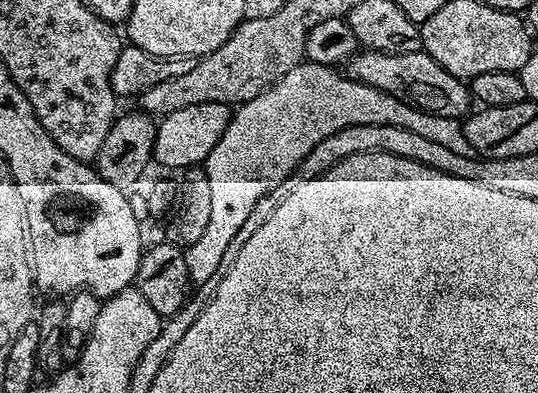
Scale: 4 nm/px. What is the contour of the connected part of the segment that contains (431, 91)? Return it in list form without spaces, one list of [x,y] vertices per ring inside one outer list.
[[[360,50],[347,61],[346,72],[354,80],[361,80],[363,84],[374,86],[418,110],[433,112],[442,118],[460,120],[467,117],[474,104],[469,85],[461,77],[450,74],[450,70],[442,70],[442,66],[422,50],[410,54]]]

